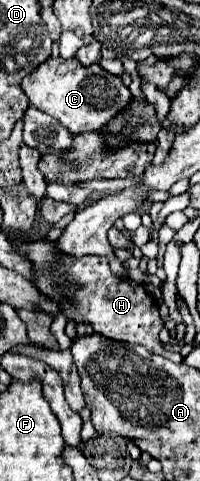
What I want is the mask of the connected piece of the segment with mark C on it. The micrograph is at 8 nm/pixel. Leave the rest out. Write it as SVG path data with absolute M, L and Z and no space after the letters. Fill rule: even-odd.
M49 57L49 61L43 61L25 81L21 81L21 89L25 89L29 105L59 119L73 135L103 129L103 125L125 109L131 99L131 91L121 83L121 77L107 73L99 65L83 67L75 57Z

